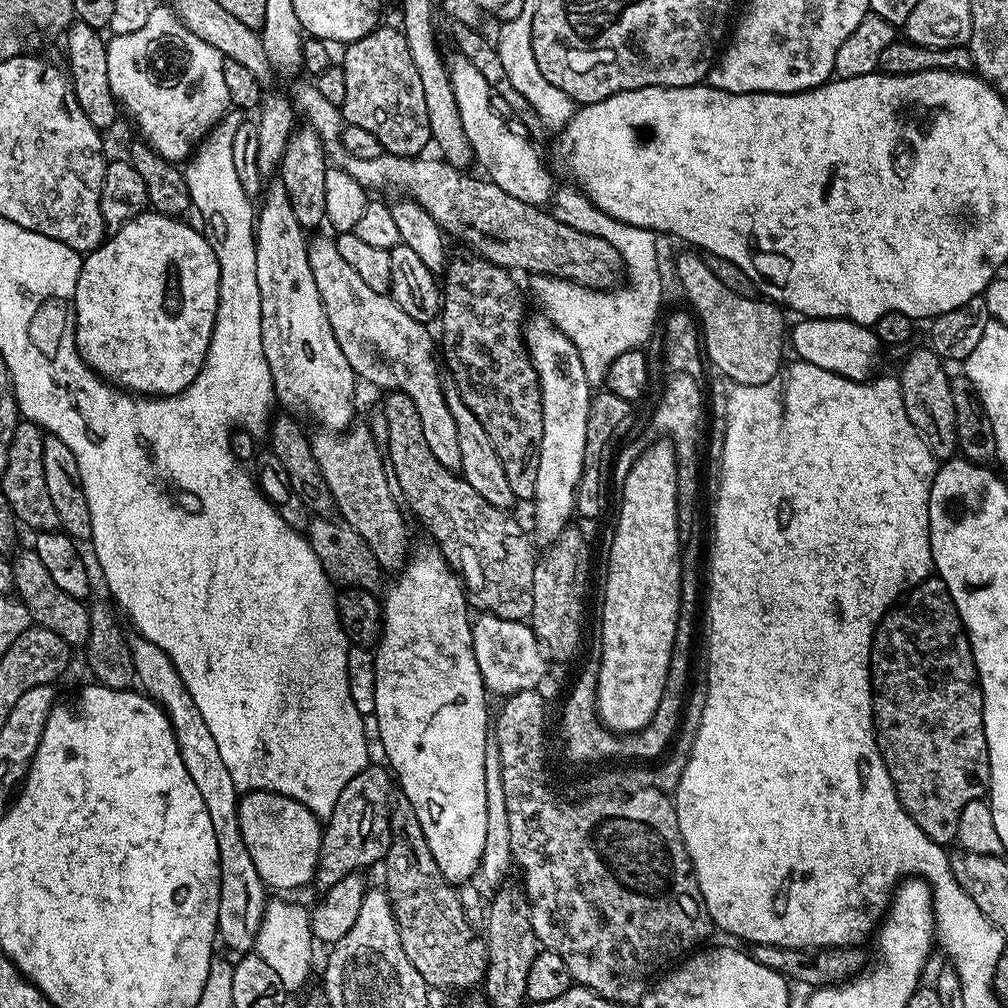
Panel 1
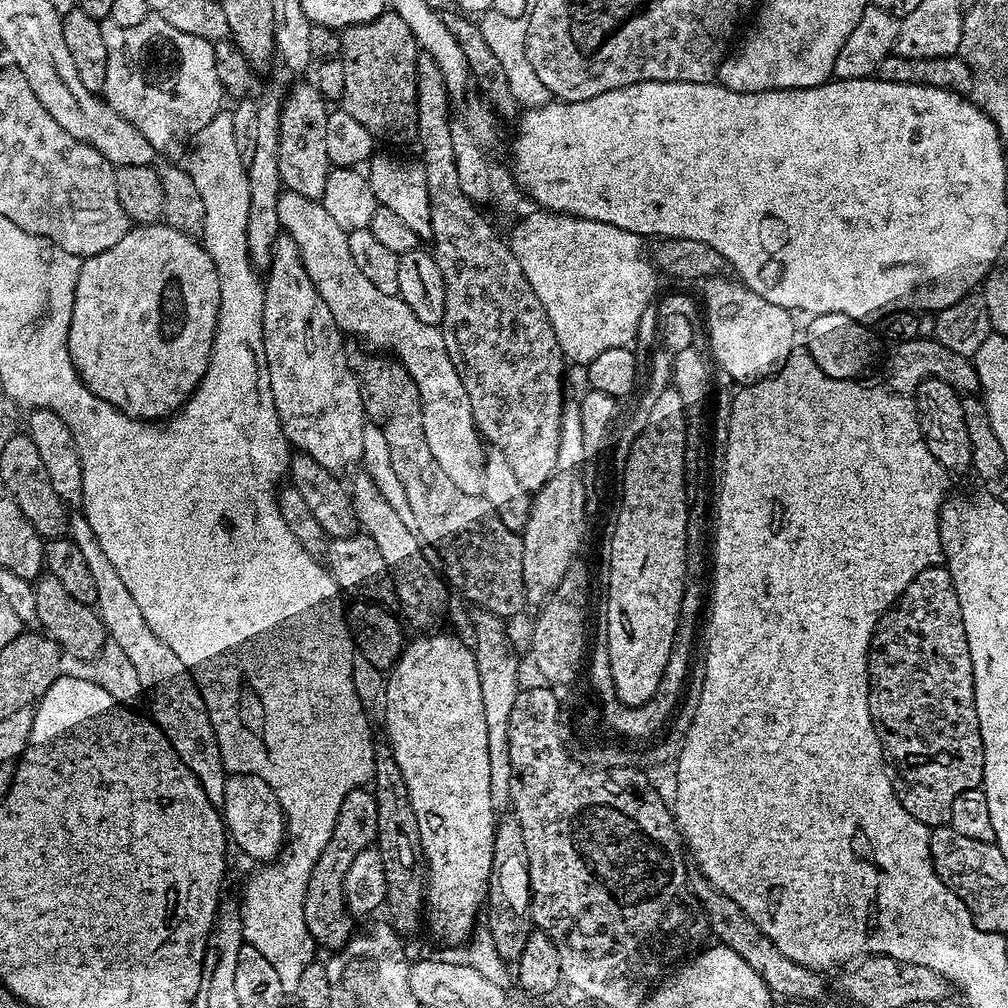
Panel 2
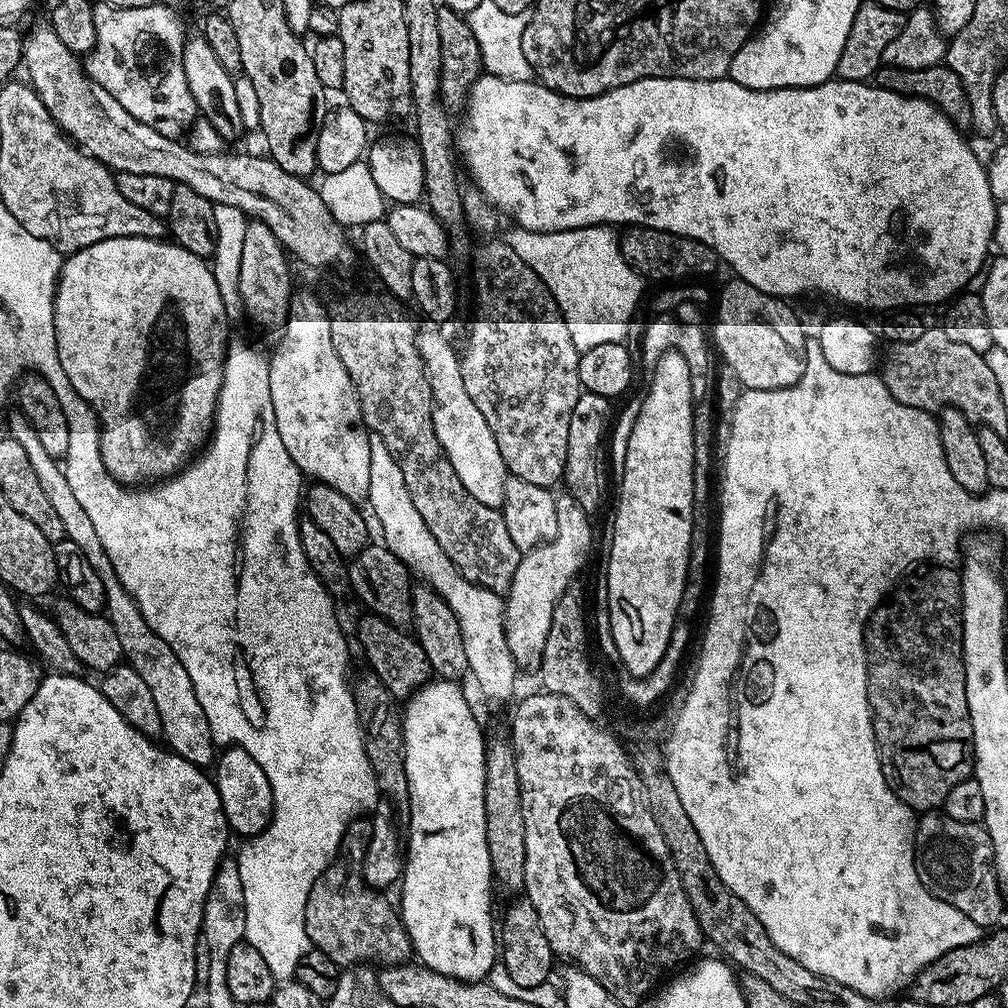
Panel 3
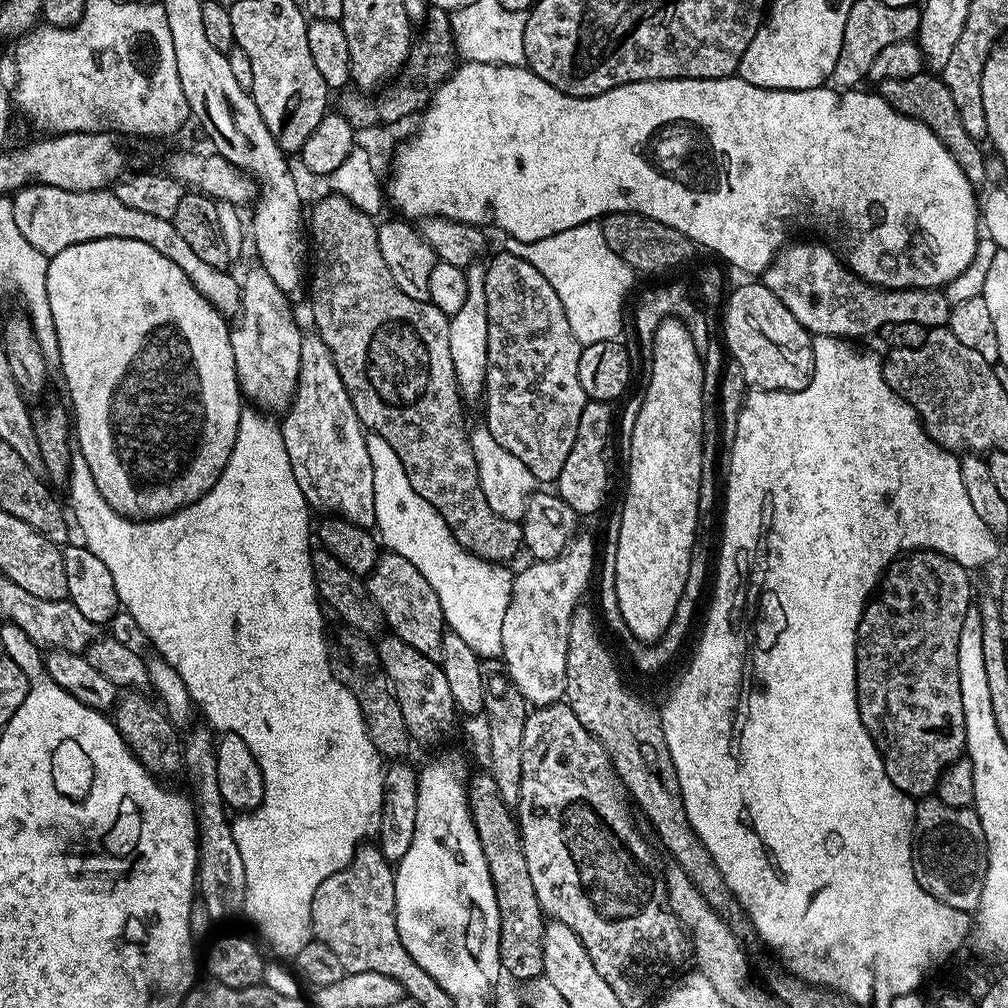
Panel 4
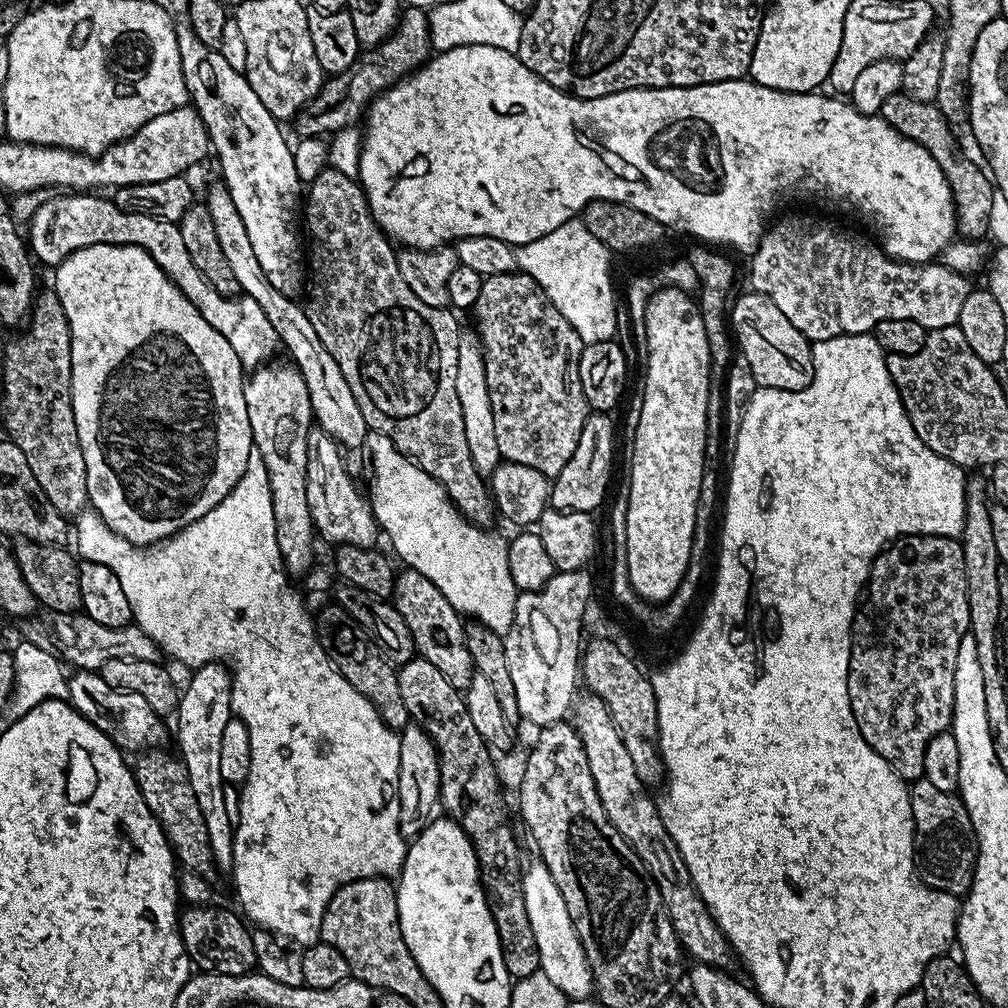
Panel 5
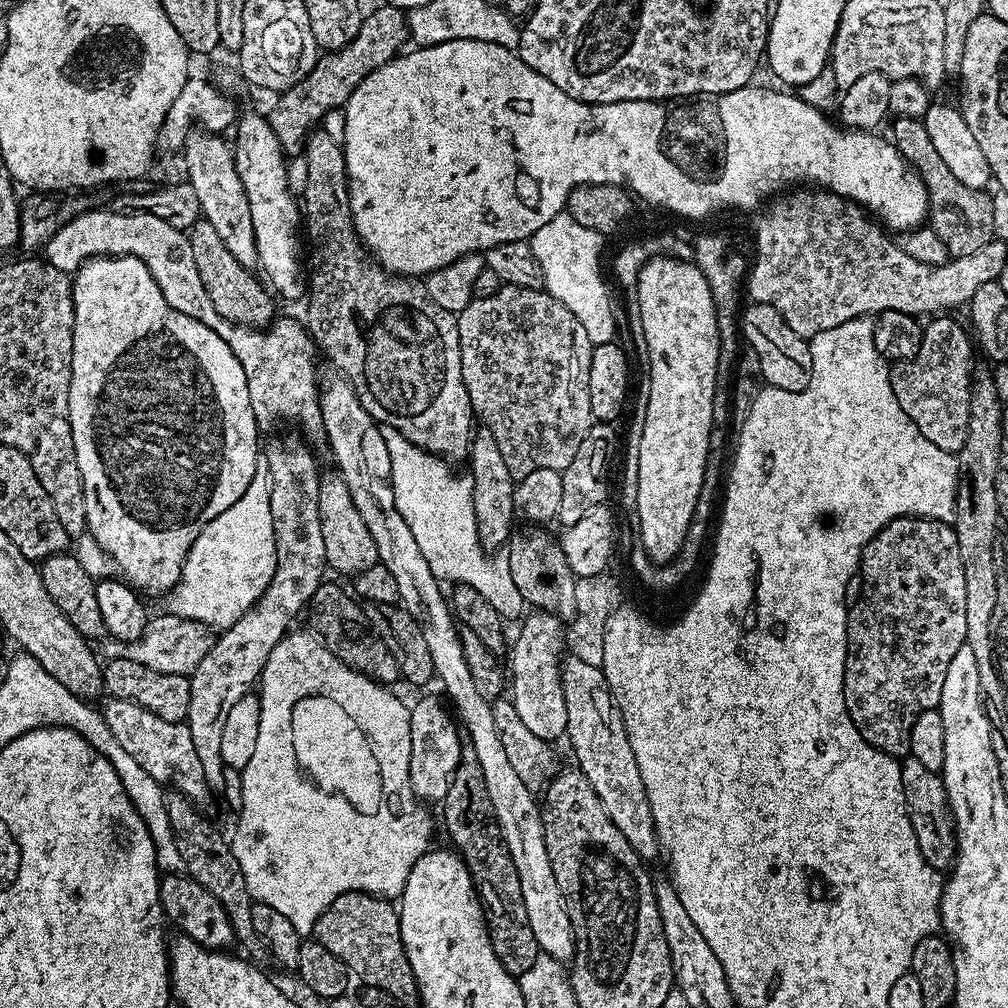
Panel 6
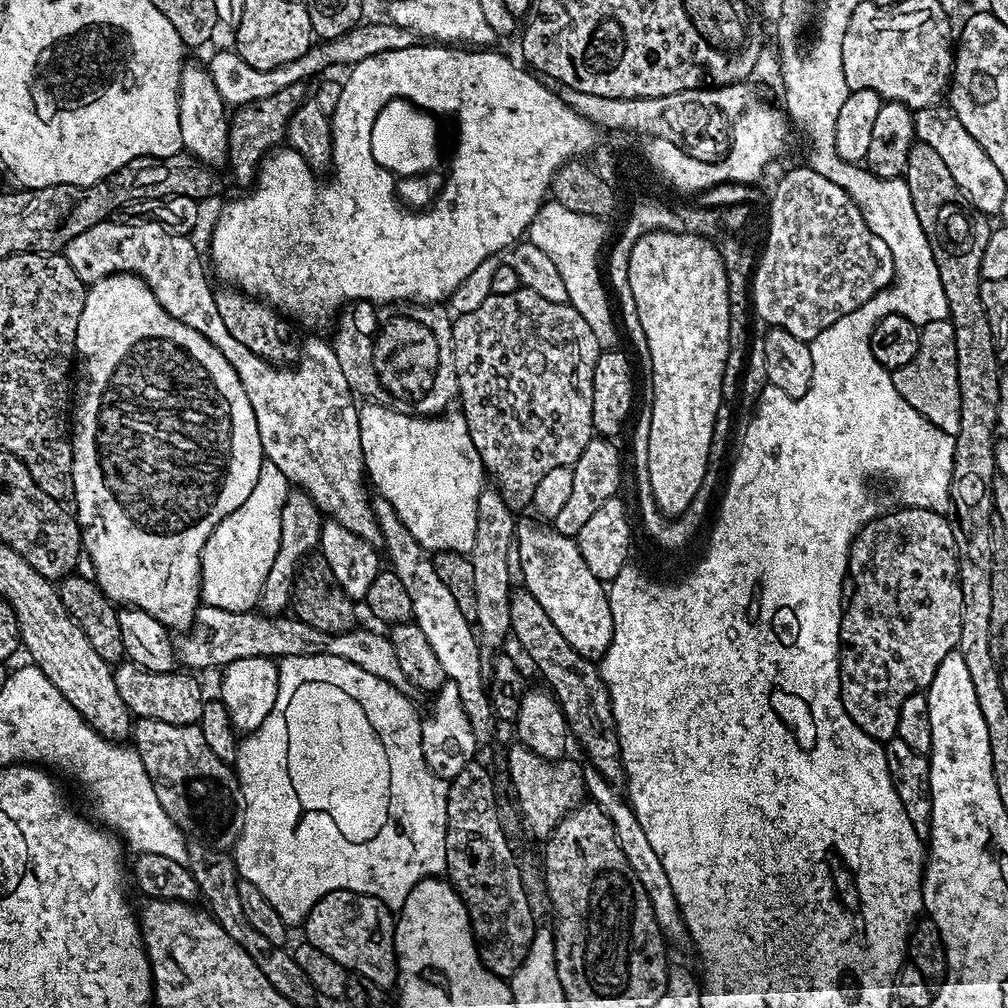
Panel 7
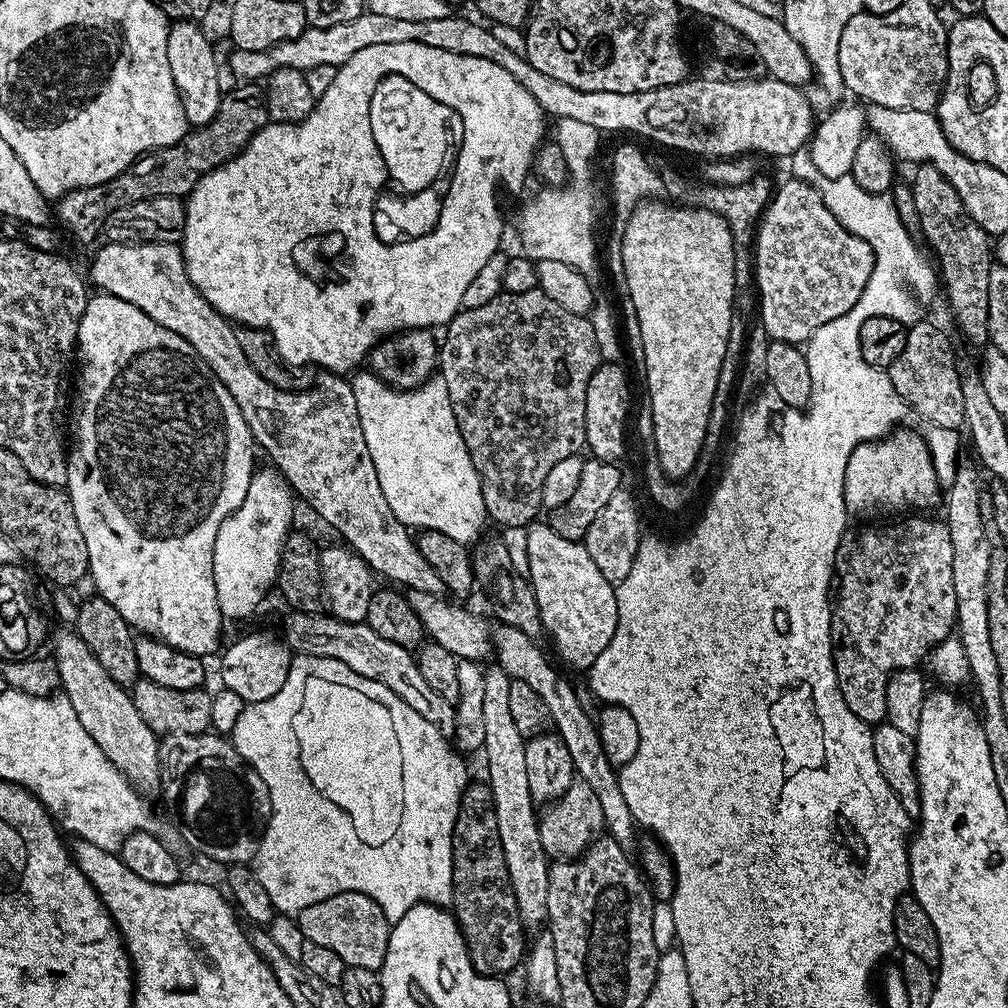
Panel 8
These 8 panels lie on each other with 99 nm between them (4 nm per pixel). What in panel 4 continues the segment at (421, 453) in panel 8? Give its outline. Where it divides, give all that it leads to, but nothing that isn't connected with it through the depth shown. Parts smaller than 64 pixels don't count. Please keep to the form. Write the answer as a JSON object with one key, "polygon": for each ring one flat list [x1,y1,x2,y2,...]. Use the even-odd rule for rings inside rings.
{"polygon":[[368,432,364,441,366,450,370,450,370,466,374,466,374,506,378,510,379,539,396,540,395,552,402,554,402,558,412,563,421,572,422,578,426,578,426,582,434,586,434,594,438,594,438,602,442,602,445,625,454,634,458,634,458,638,462,638,466,646,470,646,470,650,474,650,481,658,503,657,502,618,506,618,506,606,510,606,513,573,511,571,508,573,503,563,483,560,473,552,467,552,456,541,442,514,438,514,438,510,434,510,434,506,430,506,430,502,426,502,426,498,422,498,422,494,414,490,398,454,394,454,394,446,390,446,386,438]]}

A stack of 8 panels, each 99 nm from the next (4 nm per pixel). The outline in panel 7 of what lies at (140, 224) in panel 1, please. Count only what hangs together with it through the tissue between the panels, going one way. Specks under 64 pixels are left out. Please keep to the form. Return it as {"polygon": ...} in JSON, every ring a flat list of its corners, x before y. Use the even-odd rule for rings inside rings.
{"polygon":[[107,276,85,291,82,318,78,318,76,356,84,359,88,385,84,388,80,405,74,408,74,431,71,433,72,495,76,504,74,515,80,524,80,542,87,559,88,556,92,559,90,567,97,571,95,581,113,604,146,610,150,618,158,618,158,622,165,624,169,630,187,630,202,605,200,555,206,546,206,538,210,538,222,518,234,514,234,510,238,510,238,506,250,498,250,490,254,490,258,474,266,462,258,422,254,418,254,406,250,406,250,398,246,398,246,390,242,390,242,382,238,374,234,374,234,366,222,358,222,350,202,338,198,330,190,330,186,322,170,318,170,314,162,310,162,302,154,298,146,282,138,276]]}

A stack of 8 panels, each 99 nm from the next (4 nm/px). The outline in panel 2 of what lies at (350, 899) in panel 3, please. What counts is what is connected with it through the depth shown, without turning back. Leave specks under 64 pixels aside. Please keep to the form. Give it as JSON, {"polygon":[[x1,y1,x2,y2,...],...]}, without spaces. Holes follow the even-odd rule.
{"polygon":[[367,787,350,790,350,794,346,794,338,810,338,818,334,822,334,834,330,834,330,842,326,842,322,854,318,854,318,862,314,862,314,870,308,876,306,886,304,899,306,926,321,949,339,950,354,935,352,929,354,917,344,901,344,879,346,870,350,870,350,862,354,862,354,854,358,854,358,850,369,847,375,841,377,826,378,806,374,794]]}

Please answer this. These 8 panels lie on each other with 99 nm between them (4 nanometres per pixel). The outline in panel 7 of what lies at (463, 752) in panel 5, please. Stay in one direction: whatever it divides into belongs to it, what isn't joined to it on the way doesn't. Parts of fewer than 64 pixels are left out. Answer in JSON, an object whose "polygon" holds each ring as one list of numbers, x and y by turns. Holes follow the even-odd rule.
{"polygon":[[480,762,467,764,462,774,455,776,448,785,448,829,446,830,446,869,447,879,468,911,472,933,476,939,476,949,480,960,492,971,493,977,511,978,523,964,530,950,538,927,538,918,532,913,528,892,524,888,521,865,516,865,516,856,508,845,504,824,500,821,500,804,496,801,496,784,492,776]]}

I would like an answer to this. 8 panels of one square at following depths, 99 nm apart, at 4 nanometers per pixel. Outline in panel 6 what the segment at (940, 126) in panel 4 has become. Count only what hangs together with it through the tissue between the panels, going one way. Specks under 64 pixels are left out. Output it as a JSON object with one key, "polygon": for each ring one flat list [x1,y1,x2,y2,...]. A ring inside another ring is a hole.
{"polygon":[[896,116,891,121,891,124,892,133,890,133,890,139,892,143,896,145,908,167,928,187,927,223,930,225,932,232,938,234,938,238,942,238,942,246,946,246,953,257,969,256,974,250,986,246,986,242,990,242,995,237,994,206,992,205,991,195,979,188,962,186,962,182,958,182,958,178,954,178,954,173,950,171,950,166,946,166,946,162,942,162,942,157,938,155,938,149,935,148,930,134,926,134,926,126,923,119,915,116]]}

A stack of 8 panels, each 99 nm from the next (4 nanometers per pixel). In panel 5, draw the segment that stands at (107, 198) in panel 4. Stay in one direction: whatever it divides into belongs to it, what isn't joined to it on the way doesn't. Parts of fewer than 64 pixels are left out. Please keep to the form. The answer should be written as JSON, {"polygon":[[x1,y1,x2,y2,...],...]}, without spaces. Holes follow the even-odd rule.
{"polygon":[[56,194,53,200,40,204,32,216,32,225,26,231,26,240,30,252,41,265,55,266,86,246,95,244,133,244,150,254,158,266,198,306,198,314,234,346,234,354,238,354,240,363,245,369,255,370,275,354,281,347,274,326,270,326,270,318,262,314,262,306,254,302,254,298,237,294,223,296,194,266,190,258,190,250,186,250,186,242,182,242,179,224,171,224,146,214,130,214,126,210,118,210,115,199,103,200,100,194]]}

